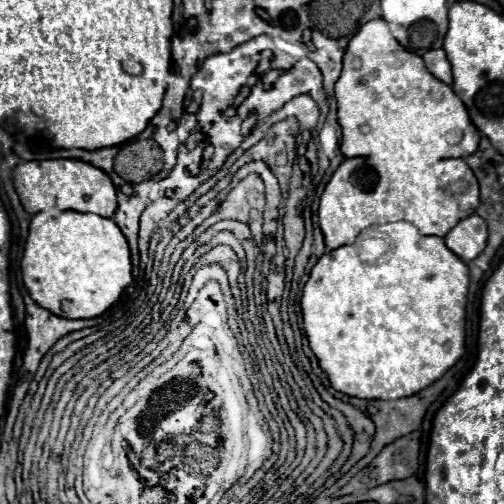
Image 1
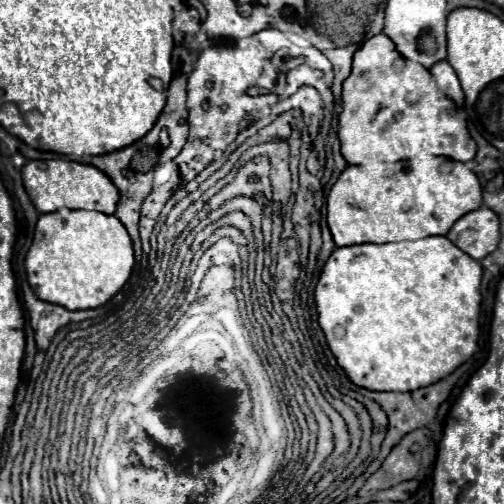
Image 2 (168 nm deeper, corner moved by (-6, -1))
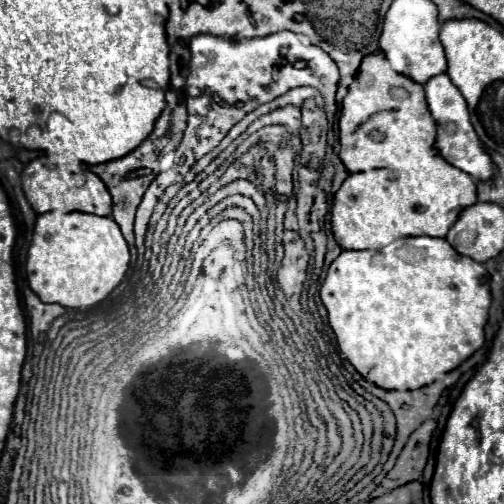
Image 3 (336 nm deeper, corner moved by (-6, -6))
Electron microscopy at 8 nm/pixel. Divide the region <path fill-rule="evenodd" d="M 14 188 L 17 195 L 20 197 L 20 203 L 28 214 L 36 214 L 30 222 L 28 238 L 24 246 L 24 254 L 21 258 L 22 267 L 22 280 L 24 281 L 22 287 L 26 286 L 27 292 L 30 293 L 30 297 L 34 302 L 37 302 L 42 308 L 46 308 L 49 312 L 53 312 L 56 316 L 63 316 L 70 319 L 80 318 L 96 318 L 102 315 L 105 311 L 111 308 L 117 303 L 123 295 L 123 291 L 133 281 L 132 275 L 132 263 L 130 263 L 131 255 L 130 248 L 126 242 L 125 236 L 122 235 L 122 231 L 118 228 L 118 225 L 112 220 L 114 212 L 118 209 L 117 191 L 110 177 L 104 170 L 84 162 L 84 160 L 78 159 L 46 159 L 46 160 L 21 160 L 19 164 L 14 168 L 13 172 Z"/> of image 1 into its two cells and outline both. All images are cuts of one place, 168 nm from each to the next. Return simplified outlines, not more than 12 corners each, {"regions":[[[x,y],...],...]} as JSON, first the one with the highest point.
{"regions":[[[78,159],[21,160],[14,188],[28,214],[48,208],[111,218],[117,191]],[[42,210],[22,287],[56,316],[96,318],[133,281],[111,218]]]}

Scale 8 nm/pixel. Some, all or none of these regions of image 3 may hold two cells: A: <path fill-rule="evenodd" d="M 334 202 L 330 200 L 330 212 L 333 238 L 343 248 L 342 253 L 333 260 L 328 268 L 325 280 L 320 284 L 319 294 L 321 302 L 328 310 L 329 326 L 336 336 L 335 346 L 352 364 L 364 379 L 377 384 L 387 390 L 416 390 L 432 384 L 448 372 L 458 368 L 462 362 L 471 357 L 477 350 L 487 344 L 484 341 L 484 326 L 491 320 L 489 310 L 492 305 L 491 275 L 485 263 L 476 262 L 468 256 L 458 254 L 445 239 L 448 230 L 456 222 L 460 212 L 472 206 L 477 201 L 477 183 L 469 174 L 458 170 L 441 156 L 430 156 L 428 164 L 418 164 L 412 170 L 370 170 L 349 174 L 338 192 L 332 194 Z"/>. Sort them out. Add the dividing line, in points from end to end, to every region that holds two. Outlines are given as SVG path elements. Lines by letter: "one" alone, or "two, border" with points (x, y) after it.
A: two, border (444, 237), (423, 234), (408, 235), (393, 239), (375, 249), (343, 249)

